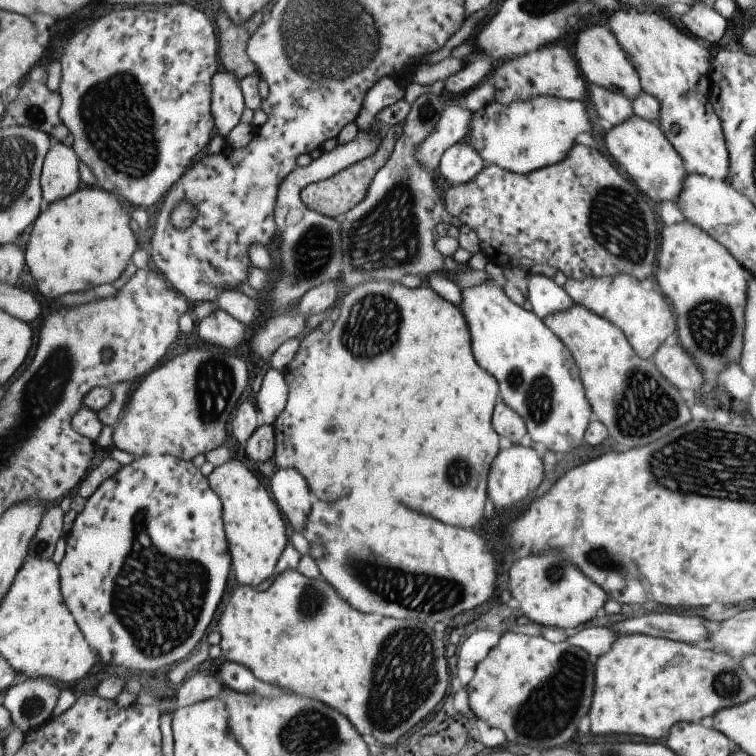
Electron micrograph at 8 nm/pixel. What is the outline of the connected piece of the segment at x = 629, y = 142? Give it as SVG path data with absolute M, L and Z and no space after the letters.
M635 114L625 122L610 128L604 136L604 144L615 162L635 180L641 191L651 196L655 204L663 200L675 202L679 199L687 172L678 151L659 122Z

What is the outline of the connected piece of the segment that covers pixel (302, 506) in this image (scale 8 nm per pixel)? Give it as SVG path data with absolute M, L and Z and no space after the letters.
M276 468L270 477L270 491L279 506L291 521L293 532L303 534L309 522L312 510L311 490L307 480L297 469Z

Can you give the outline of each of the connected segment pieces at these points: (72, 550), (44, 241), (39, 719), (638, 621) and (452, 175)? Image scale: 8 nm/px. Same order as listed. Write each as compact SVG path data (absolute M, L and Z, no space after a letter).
M173 455L140 457L131 464L122 467L117 475L107 479L98 488L98 491L86 500L82 511L77 514L72 529L66 536L66 553L59 566L61 568L61 580L63 580L63 596L67 596L67 606L71 608L71 612L75 612L75 620L79 620L79 628L83 628L83 634L87 636L87 640L91 640L91 644L95 644L95 650L99 652L100 662L105 662L109 666L139 668L139 670L145 670L145 672L175 664L183 658L188 658L189 654L197 649L197 644L207 634L207 630L209 630L209 626L215 618L215 612L219 610L219 604L221 604L221 600L227 592L232 562L229 542L227 542L225 526L223 526L223 502L209 486L207 477L201 474L201 470L193 462Z
M83 184L75 194L49 204L30 230L26 261L39 293L45 298L59 298L93 286L113 284L125 272L133 252L138 250L131 215L115 193L97 184Z
M22 678L19 684L7 689L3 704L11 713L15 727L25 734L49 723L62 693L59 686L47 678Z
M649 613L640 618L627 618L612 629L619 636L641 633L695 644L708 640L708 630L703 625L704 619L704 616Z
M468 140L448 148L438 166L439 173L452 185L471 182L486 167L487 162Z

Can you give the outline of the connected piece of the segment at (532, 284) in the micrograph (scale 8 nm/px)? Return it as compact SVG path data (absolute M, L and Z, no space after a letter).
M529 273L527 292L532 310L543 320L550 314L573 308L575 304L564 286L542 273Z

